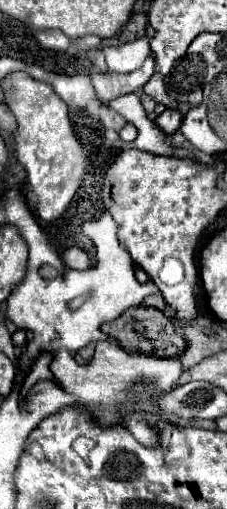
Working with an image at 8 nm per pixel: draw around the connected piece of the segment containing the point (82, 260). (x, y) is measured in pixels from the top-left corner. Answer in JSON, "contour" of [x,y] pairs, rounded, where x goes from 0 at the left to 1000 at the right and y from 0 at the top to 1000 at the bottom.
{"contour":[[[300,487],[282,499],[273,499],[273,511],[300,527],[335,527],[335,530],[379,530],[396,523],[396,511],[388,511],[388,499],[352,487]]]}

